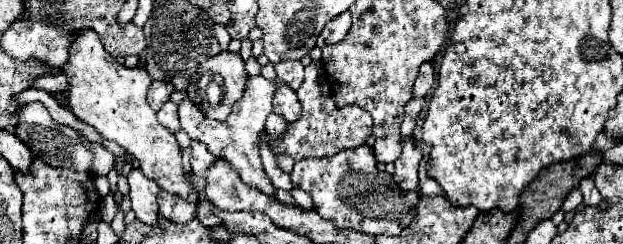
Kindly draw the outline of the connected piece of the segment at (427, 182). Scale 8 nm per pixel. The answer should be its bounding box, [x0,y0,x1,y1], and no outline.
[418,155,445,196]

